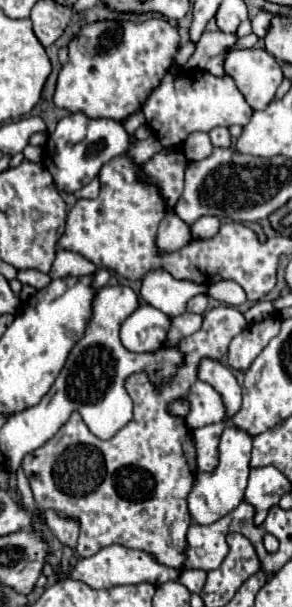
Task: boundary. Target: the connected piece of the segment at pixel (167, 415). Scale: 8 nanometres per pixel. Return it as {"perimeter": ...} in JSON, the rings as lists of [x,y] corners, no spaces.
{"perimeter":[[[218,306],[208,310],[204,314],[202,328],[180,340],[178,350],[182,350],[184,362],[174,376],[162,382],[154,382],[146,372],[138,372],[126,380],[126,392],[134,400],[134,418],[114,438],[110,440],[94,438],[94,434],[82,422],[80,414],[74,412],[70,420],[44,446],[24,456],[22,468],[30,480],[36,506],[40,510],[56,508],[62,516],[78,518],[80,538],[76,550],[82,558],[96,554],[104,546],[122,544],[126,548],[142,550],[150,554],[156,562],[168,568],[184,566],[186,546],[188,546],[186,530],[192,524],[186,498],[190,494],[190,486],[194,486],[194,476],[198,470],[196,470],[196,448],[194,448],[192,432],[182,416],[170,412],[170,404],[176,400],[186,400],[188,388],[198,378],[198,366],[202,358],[220,360],[226,354],[230,340],[236,334],[240,334],[244,328],[246,328],[246,320],[240,310],[232,306]]]}

